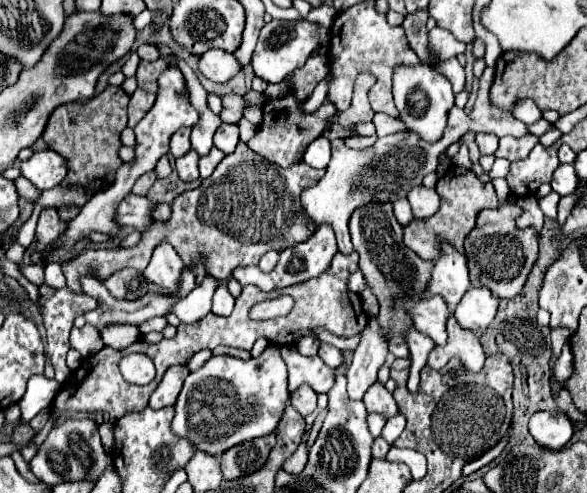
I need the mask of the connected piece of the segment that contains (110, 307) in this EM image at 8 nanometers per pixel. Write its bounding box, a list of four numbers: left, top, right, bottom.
[83,275,179,329]

